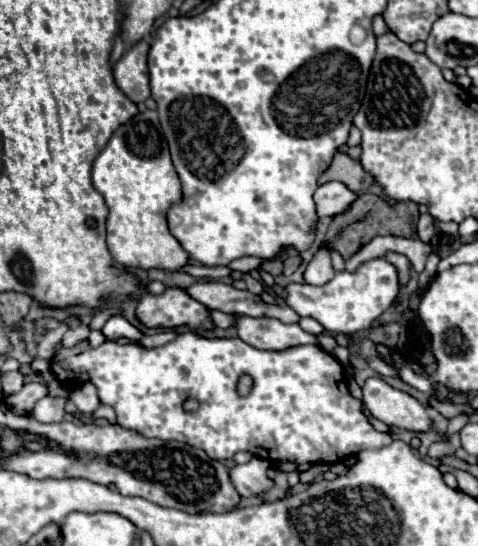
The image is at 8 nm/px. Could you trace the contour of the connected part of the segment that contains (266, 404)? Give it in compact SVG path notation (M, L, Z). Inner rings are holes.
M184 332L176 340L164 344L164 346L158 346L158 348L142 348L138 342L128 342L128 344L122 344L122 346L118 346L114 342L104 342L100 346L96 346L96 348L92 348L88 340L80 340L74 346L64 346L62 342L56 342L54 350L52 350L52 358L50 358L50 368L52 368L52 372L58 378L58 382L64 388L68 388L68 386L74 388L74 386L82 386L86 382L92 382L96 386L100 402L114 408L118 424L122 428L134 430L134 432L138 432L138 434L142 434L146 438L176 440L176 442L190 444L194 448L202 448L212 460L230 460L236 452L250 452L256 458L264 458L264 460L270 460L270 462L288 460L288 462L294 462L294 464L304 464L304 462L310 462L310 464L336 464L336 462L348 460L348 456L356 456L362 448L384 448L384 446L394 442L390 434L378 432L368 422L366 414L362 412L362 402L358 398L354 398L350 394L350 390L348 390L348 378L346 378L346 372L344 372L342 364L332 354L328 354L326 350L322 350L320 346L314 346L314 344L294 346L294 348L286 348L286 350L260 350L260 348L254 348L254 346L246 344L240 338L204 338L204 336L196 334L196 332ZM242 374L252 378L252 388L250 388L250 392L246 396L240 396L240 392L238 392L238 380L240 380ZM188 398L194 398L198 402L196 412L186 412L184 410L184 402Z

